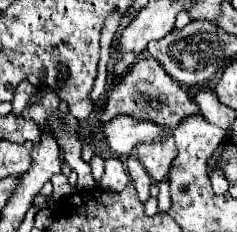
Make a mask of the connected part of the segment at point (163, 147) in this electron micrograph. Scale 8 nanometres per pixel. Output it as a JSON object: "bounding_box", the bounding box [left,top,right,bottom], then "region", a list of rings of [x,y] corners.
{"bounding_box":[137,135,177,183],"region":[[[169,135],[163,143],[139,143],[137,145],[137,159],[145,165],[149,177],[157,183],[167,181],[169,165],[177,157],[175,141]]]}

